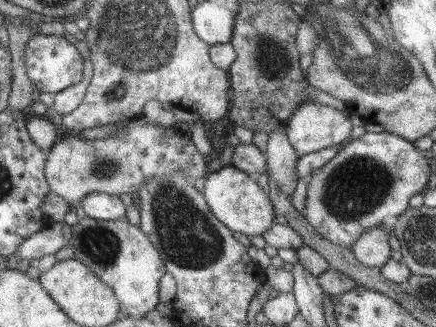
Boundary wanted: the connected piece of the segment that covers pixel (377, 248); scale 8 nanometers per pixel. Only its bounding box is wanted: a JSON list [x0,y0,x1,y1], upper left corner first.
[350,221,391,267]

